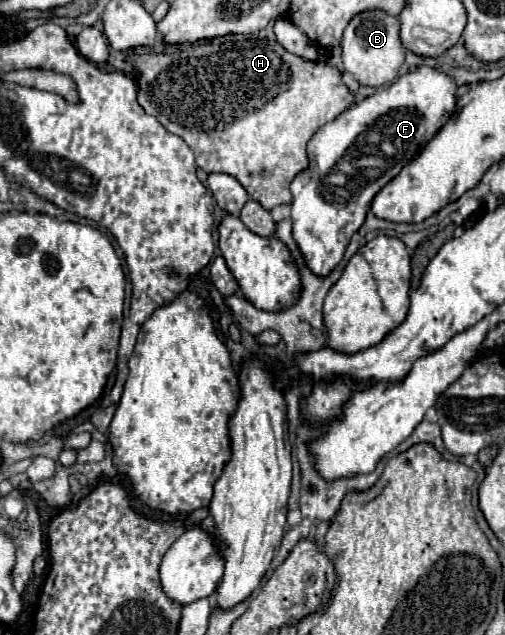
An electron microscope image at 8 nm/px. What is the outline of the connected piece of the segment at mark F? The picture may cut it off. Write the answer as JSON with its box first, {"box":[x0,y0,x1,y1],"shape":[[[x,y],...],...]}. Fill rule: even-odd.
{"box":[290,66,458,276],"shape":[[[420,66],[400,76],[390,88],[380,90],[378,94],[368,96],[358,104],[352,104],[336,120],[314,132],[306,148],[308,168],[302,170],[290,184],[294,196],[292,200],[294,240],[302,248],[306,264],[310,264],[312,272],[318,272],[318,276],[326,276],[326,272],[332,272],[332,268],[342,260],[350,236],[358,232],[360,226],[364,224],[370,202],[378,194],[378,190],[382,190],[402,170],[402,166],[406,166],[424,148],[424,144],[438,132],[438,128],[442,128],[442,124],[454,114],[456,90],[458,86],[448,74],[436,68]],[[338,162],[348,162],[350,166],[348,180],[326,180],[326,174],[330,174],[330,170]]]}

